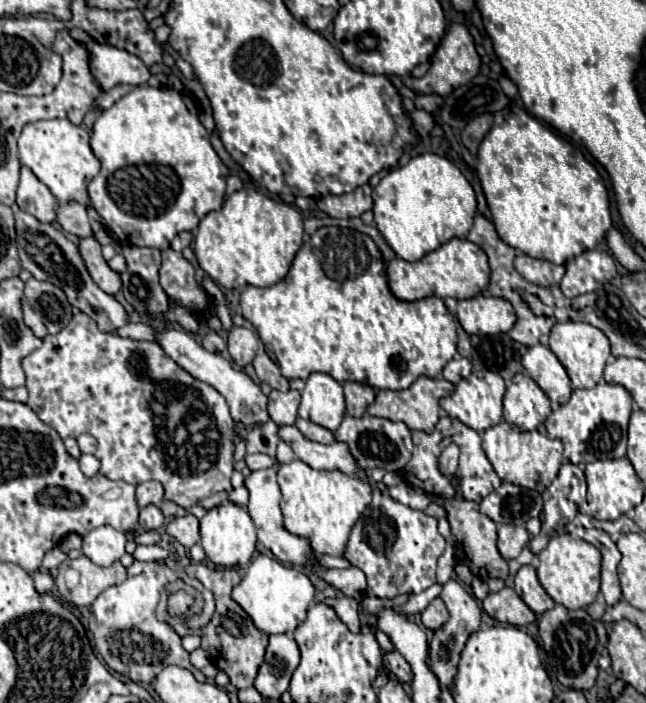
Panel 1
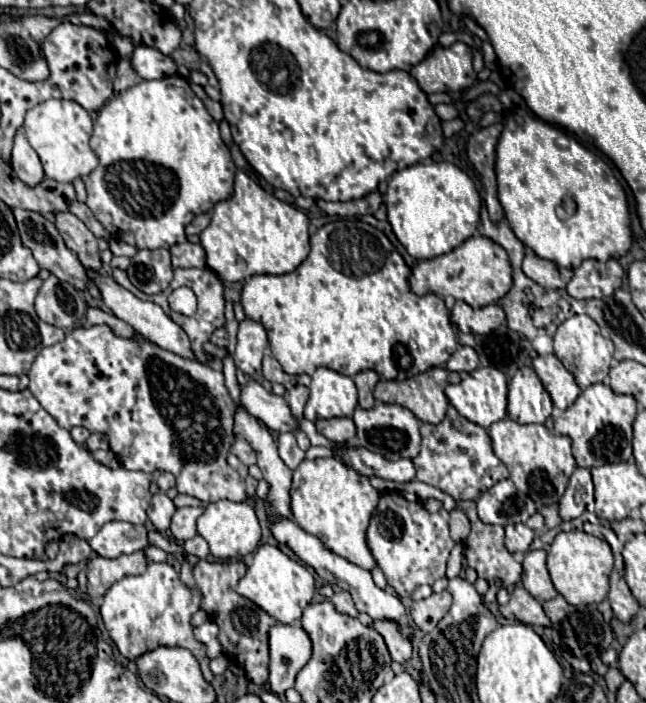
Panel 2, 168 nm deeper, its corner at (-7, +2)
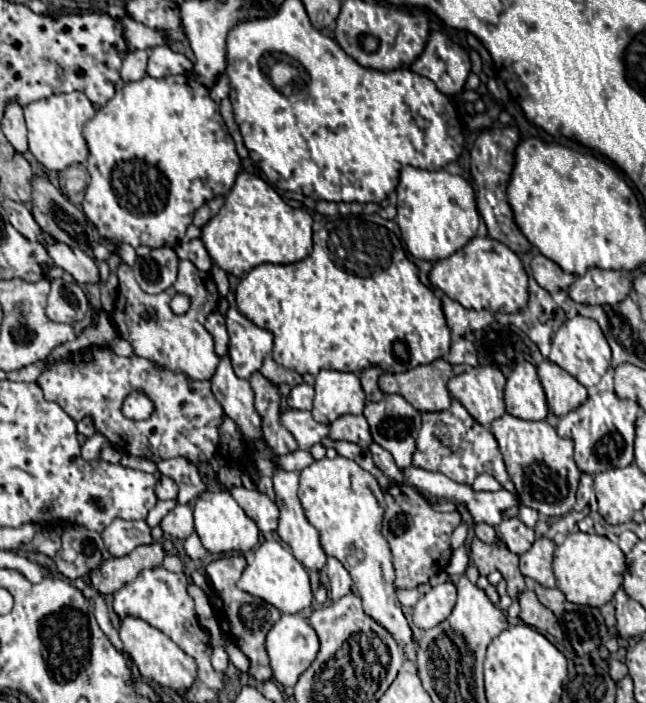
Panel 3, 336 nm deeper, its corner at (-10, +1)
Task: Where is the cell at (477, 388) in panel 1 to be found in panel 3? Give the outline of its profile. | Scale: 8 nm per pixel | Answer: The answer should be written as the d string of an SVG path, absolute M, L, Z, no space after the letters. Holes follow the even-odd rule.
M476 366L468 372L452 376L448 390L474 416L474 420L488 428L492 420L500 418L506 412L504 384L506 378L498 368Z

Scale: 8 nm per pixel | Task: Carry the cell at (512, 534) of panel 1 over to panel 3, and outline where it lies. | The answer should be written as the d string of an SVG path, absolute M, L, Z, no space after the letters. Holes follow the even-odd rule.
M508 518L508 520L500 522L498 534L500 534L502 542L506 544L506 548L518 556L528 552L530 546L534 544L534 530L528 528L526 524L522 524L518 518Z

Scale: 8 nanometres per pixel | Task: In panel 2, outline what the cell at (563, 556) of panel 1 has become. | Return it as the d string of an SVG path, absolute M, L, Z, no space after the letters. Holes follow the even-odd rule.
M561 531L547 551L547 569L559 595L571 605L601 603L609 591L609 573L613 569L613 553L607 541L587 535L585 531Z

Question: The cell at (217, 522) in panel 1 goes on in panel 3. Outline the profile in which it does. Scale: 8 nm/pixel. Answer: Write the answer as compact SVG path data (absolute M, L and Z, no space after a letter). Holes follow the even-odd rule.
M228 490L220 492L202 492L194 504L194 524L196 532L206 550L212 554L218 552L246 552L260 542L258 526L246 516L242 506L232 498Z

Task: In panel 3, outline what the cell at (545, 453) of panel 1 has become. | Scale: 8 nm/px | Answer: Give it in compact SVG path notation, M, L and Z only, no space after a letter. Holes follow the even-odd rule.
M510 414L496 418L490 424L490 430L500 444L500 452L516 486L520 504L550 518L568 514L574 508L578 478L582 474L572 460L572 440L560 438L546 420L528 422Z

